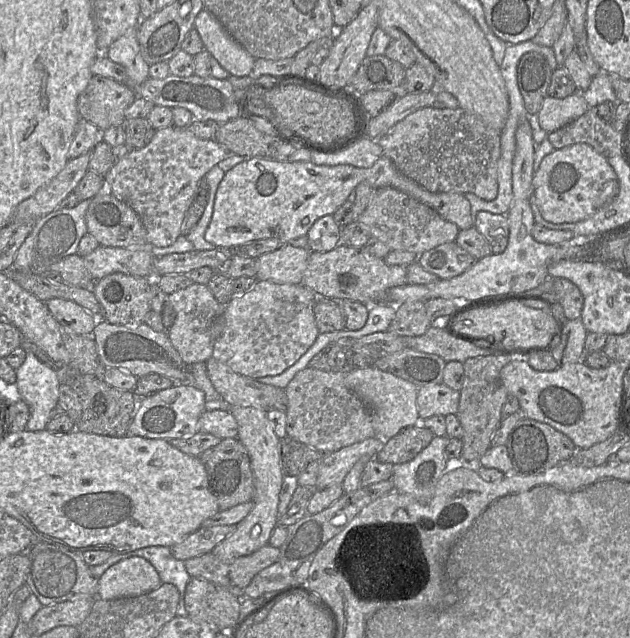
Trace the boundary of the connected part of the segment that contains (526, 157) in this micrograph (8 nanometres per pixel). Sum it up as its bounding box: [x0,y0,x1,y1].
[384,119,588,306]

